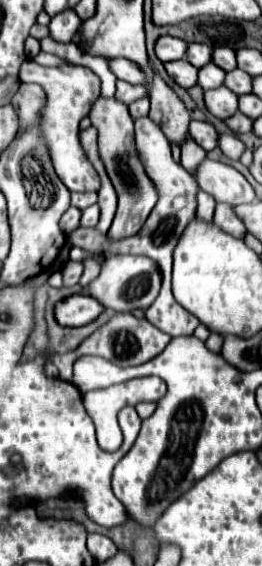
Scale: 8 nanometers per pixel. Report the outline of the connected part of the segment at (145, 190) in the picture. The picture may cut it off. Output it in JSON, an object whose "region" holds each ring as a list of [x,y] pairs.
{"region":[[[103,97],[95,101],[89,113],[89,119],[91,119],[91,125],[99,131],[99,153],[115,185],[115,191],[119,195],[119,207],[113,219],[113,225],[109,229],[109,235],[113,239],[135,235],[143,227],[151,209],[155,207],[157,191],[139,161],[139,155],[135,149],[135,137],[133,137],[133,119],[129,115],[127,105],[119,103],[117,99],[103,99]]]}

